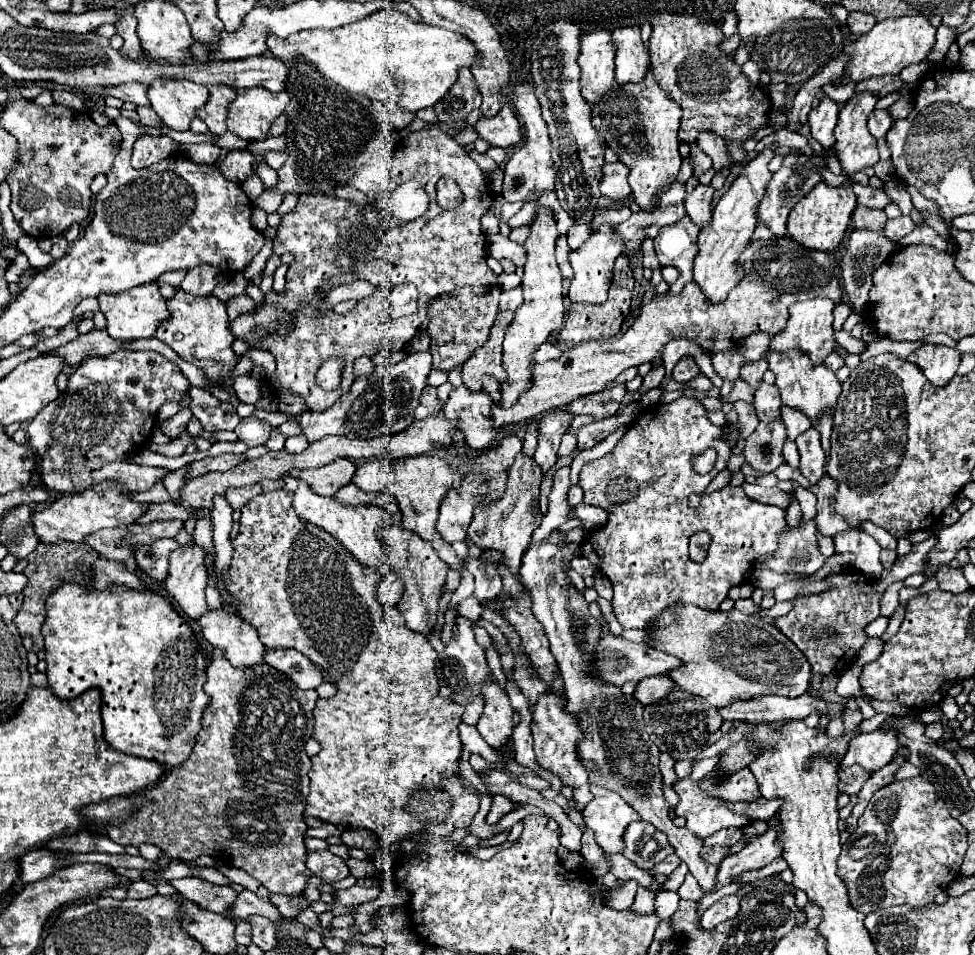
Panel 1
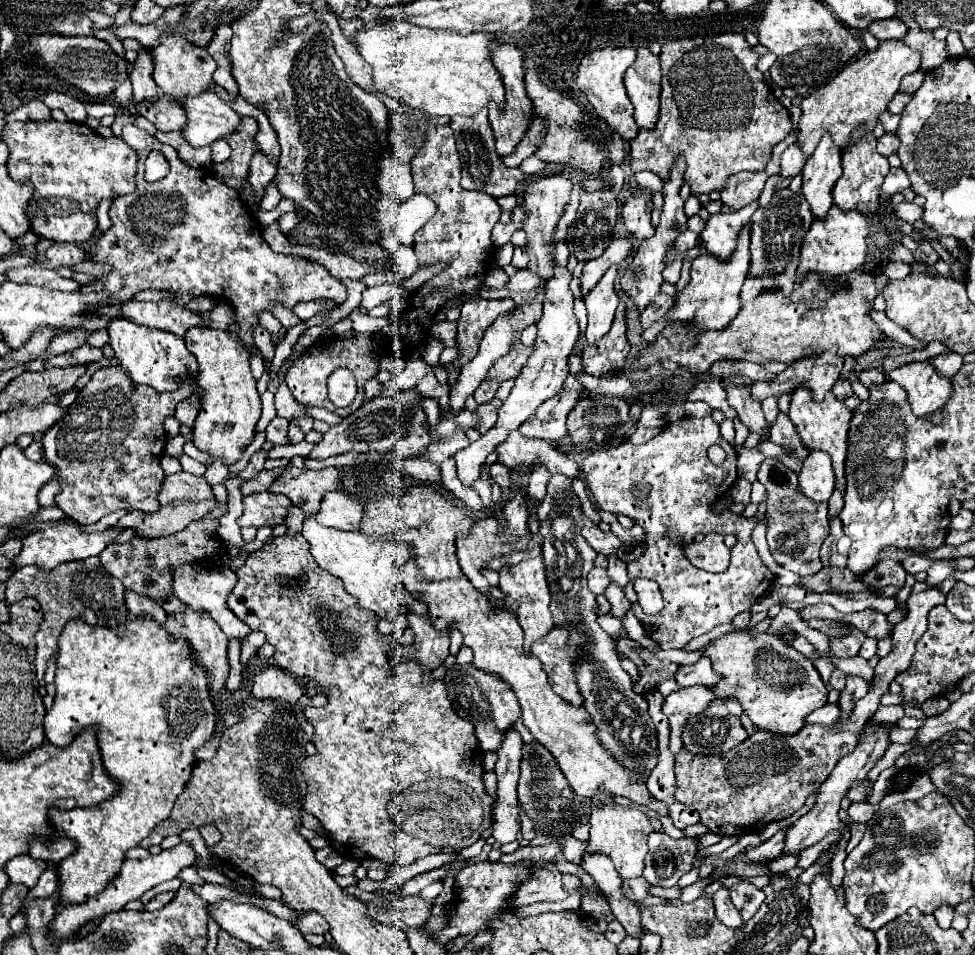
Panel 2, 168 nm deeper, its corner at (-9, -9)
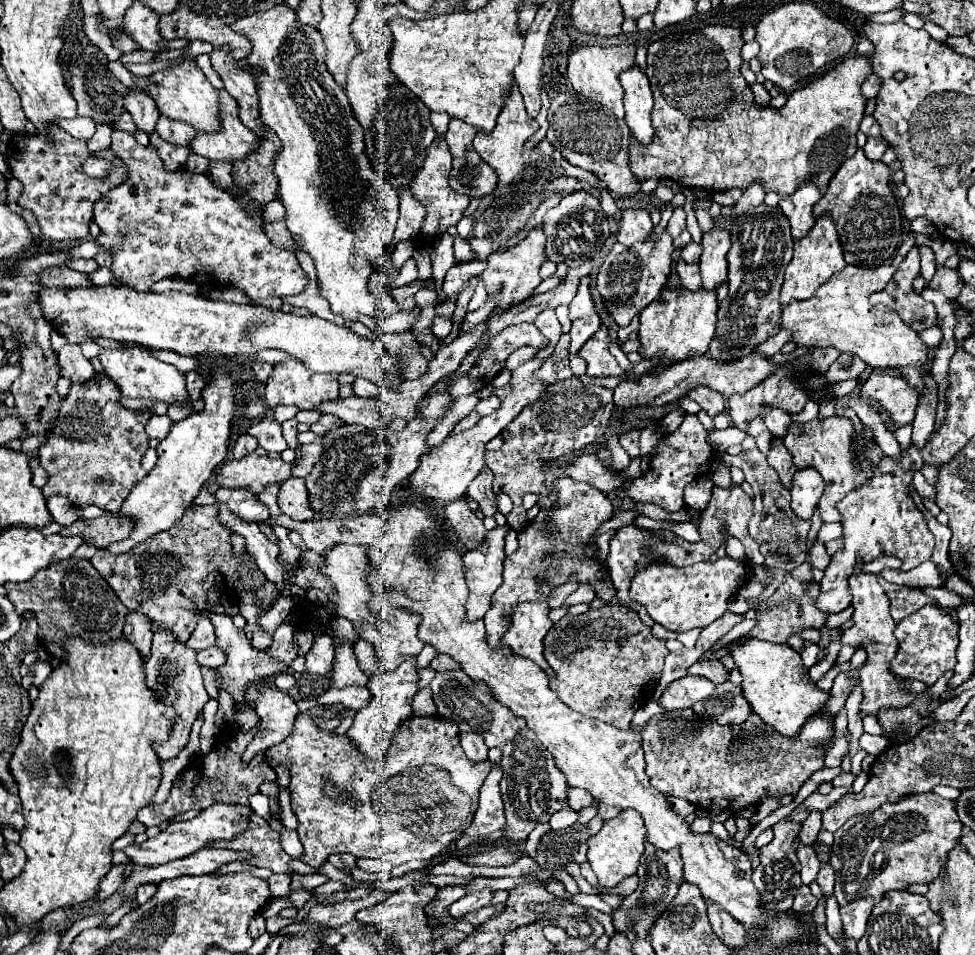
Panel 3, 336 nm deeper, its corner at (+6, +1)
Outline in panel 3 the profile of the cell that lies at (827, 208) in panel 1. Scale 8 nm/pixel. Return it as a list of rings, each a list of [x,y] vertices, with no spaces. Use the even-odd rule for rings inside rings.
[[[821,217],[821,221],[815,223],[815,227],[809,231],[809,237],[803,237],[801,241],[795,241],[793,259],[787,265],[785,281],[781,287],[781,305],[787,305],[791,299],[809,299],[815,295],[815,289],[821,287],[825,281],[829,281],[831,275],[845,269],[843,249],[837,241],[837,229],[829,217]]]

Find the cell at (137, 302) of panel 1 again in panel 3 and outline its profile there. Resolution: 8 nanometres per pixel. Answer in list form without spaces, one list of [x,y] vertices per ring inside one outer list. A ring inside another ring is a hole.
[[[133,347],[133,349],[103,349],[99,355],[105,373],[113,379],[113,383],[121,389],[125,397],[131,399],[155,399],[165,405],[189,405],[187,389],[185,389],[185,373],[177,371],[175,365],[163,363],[155,359],[149,351]]]

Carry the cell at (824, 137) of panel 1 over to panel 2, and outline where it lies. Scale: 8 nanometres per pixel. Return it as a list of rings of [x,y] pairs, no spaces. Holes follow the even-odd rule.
[[[826,133],[802,171],[802,193],[816,217],[824,217],[832,207],[832,187],[840,177],[840,171],[840,149],[834,145],[832,135]]]

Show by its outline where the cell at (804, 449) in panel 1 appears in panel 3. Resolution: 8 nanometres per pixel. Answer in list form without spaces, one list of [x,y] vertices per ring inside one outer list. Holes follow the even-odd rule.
[[[799,469],[793,477],[793,489],[791,489],[791,509],[799,519],[809,521],[813,517],[813,511],[819,505],[819,499],[823,495],[823,481],[821,475],[815,469]]]

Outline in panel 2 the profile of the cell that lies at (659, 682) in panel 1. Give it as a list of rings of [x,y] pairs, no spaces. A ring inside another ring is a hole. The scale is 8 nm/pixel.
[[[686,687],[678,689],[664,697],[662,711],[670,719],[670,751],[676,755],[682,749],[682,725],[696,713],[700,713],[710,701],[714,701],[716,695],[708,687]]]

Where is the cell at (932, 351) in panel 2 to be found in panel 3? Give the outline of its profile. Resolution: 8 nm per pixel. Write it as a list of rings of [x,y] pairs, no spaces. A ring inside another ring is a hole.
[[[929,327],[929,329],[921,331],[919,337],[925,341],[925,345],[929,345],[931,349],[937,349],[939,343],[941,343],[941,339],[943,339],[943,333],[941,333],[939,327]]]

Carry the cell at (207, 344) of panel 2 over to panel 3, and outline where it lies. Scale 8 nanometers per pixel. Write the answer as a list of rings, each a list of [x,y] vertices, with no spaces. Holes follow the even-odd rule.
[[[213,369],[209,383],[203,389],[203,411],[189,415],[187,419],[173,423],[169,435],[159,443],[157,453],[159,461],[145,479],[133,485],[131,493],[123,501],[119,515],[127,517],[133,523],[133,531],[125,541],[117,541],[109,545],[107,551],[113,555],[121,555],[129,551],[133,545],[153,537],[159,531],[171,529],[185,513],[185,509],[193,503],[199,489],[211,477],[217,465],[223,463],[227,457],[227,445],[231,435],[231,421],[237,413],[237,405],[233,403],[233,381],[231,377],[221,371]]]

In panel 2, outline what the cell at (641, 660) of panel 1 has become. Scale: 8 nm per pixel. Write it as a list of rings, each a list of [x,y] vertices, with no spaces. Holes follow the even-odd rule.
[[[702,657],[698,663],[694,665],[686,665],[680,667],[674,673],[674,679],[678,681],[680,687],[692,687],[692,685],[706,685],[706,687],[714,687],[716,679],[720,675],[716,675],[716,671],[712,671],[712,665],[706,657]]]

